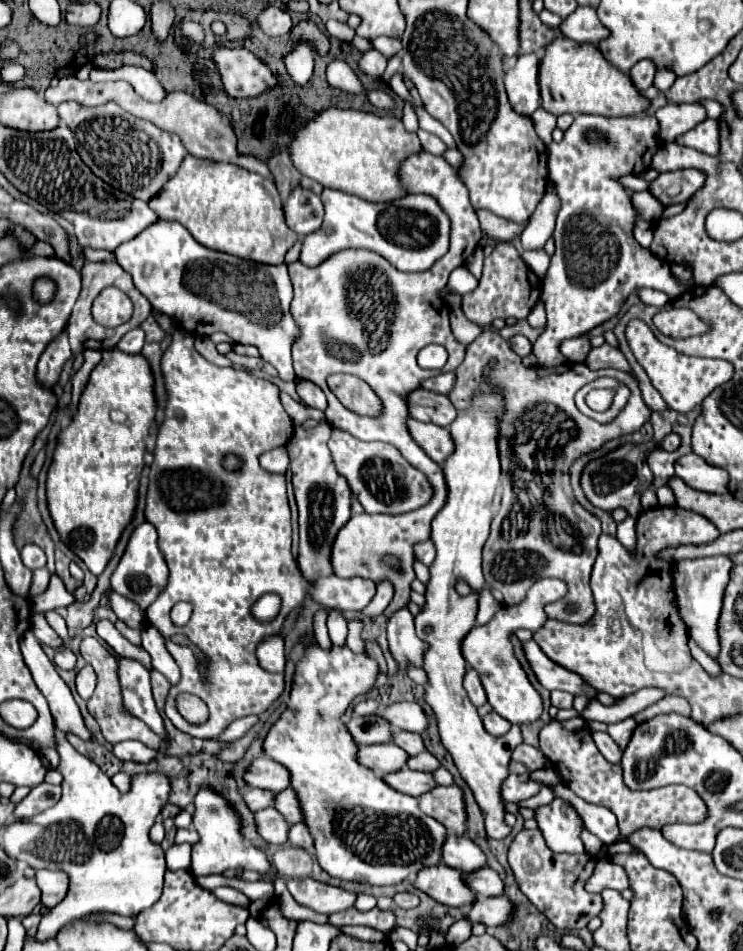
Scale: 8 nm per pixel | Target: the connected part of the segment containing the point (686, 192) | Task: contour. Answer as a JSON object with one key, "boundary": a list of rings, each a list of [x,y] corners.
{"boundary":[[[682,169],[672,173],[660,173],[648,187],[648,191],[662,203],[662,205],[676,205],[684,203],[696,189],[704,185],[702,173],[696,169]]]}

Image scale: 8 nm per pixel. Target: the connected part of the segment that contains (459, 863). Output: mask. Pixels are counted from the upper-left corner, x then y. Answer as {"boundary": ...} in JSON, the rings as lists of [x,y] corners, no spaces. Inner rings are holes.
{"boundary":[[[446,833],[444,845],[442,845],[442,861],[448,867],[454,867],[462,873],[470,873],[486,865],[486,855],[466,835]]]}

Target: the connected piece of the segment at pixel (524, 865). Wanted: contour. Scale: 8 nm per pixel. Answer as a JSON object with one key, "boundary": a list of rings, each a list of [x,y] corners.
{"boundary":[[[522,829],[508,849],[508,863],[518,883],[518,889],[528,897],[528,901],[546,915],[546,919],[558,929],[584,929],[592,917],[602,911],[600,895],[584,891],[586,879],[594,871],[594,857],[554,853],[542,841],[538,829]]]}

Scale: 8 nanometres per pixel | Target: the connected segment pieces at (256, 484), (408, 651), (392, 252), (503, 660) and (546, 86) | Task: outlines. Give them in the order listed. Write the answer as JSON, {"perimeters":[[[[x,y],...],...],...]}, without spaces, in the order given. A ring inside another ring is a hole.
{"perimeters":[[[[176,331],[176,333],[174,333],[174,339],[172,339],[172,343],[170,343],[170,355],[162,355],[162,375],[164,375],[164,383],[166,383],[166,395],[168,395],[168,399],[166,399],[166,415],[164,415],[162,425],[158,427],[156,447],[154,447],[154,451],[152,451],[154,461],[152,461],[150,471],[148,471],[148,493],[146,493],[144,515],[146,515],[146,521],[152,523],[152,525],[156,527],[156,531],[158,531],[158,547],[160,547],[160,551],[162,551],[162,555],[164,555],[164,561],[166,561],[166,565],[168,565],[170,575],[168,575],[168,585],[166,585],[166,589],[164,589],[164,591],[156,597],[156,601],[146,609],[146,625],[152,625],[152,627],[156,627],[156,629],[162,633],[162,637],[164,637],[164,641],[166,641],[166,649],[168,649],[170,655],[176,659],[176,663],[178,663],[178,667],[180,667],[180,671],[182,671],[180,683],[174,685],[174,687],[168,691],[168,695],[166,695],[166,707],[164,707],[166,717],[168,717],[168,719],[172,721],[172,725],[174,725],[176,729],[180,729],[182,733],[188,733],[188,735],[198,737],[198,739],[210,739],[210,737],[216,737],[218,733],[222,733],[232,721],[236,721],[236,719],[240,719],[240,717],[246,717],[246,715],[260,715],[260,713],[266,711],[266,709],[280,697],[280,693],[284,691],[284,675],[270,675],[270,673],[266,673],[264,669],[260,669],[254,651],[256,651],[256,645],[258,645],[264,637],[276,635],[276,633],[282,631],[282,623],[284,623],[286,615],[292,613],[292,609],[298,607],[298,605],[302,603],[304,591],[310,593],[310,597],[312,597],[316,603],[320,603],[320,605],[324,605],[324,607],[328,607],[328,609],[334,609],[334,607],[336,607],[336,609],[340,609],[340,611],[362,611],[362,609],[374,599],[376,583],[370,581],[370,579],[364,579],[364,577],[342,579],[342,577],[330,575],[330,577],[318,579],[318,581],[310,587],[310,585],[306,583],[306,579],[302,577],[300,569],[296,567],[294,557],[292,557],[292,553],[290,553],[290,545],[292,545],[292,539],[290,539],[290,537],[292,537],[292,527],[290,527],[290,507],[288,507],[288,499],[286,499],[286,479],[284,479],[284,475],[274,475],[274,473],[264,471],[264,469],[260,467],[260,463],[258,463],[258,455],[270,451],[270,449],[276,449],[276,447],[286,445],[286,443],[290,441],[290,437],[292,437],[292,431],[294,431],[292,419],[290,419],[288,413],[282,409],[279,398],[279,389],[276,385],[272,385],[272,383],[266,381],[266,379],[258,379],[258,377],[254,377],[254,375],[250,375],[250,373],[246,373],[246,371],[238,371],[238,369],[232,369],[232,367],[218,367],[218,365],[206,361],[206,359],[194,349],[194,339],[192,339],[192,335],[186,333],[186,331]],[[226,453],[234,453],[234,455],[242,457],[244,465],[242,465],[240,471],[230,473],[230,471],[226,471],[226,469],[222,467],[222,457],[224,457]],[[266,593],[274,593],[274,595],[278,595],[278,597],[282,599],[282,609],[280,609],[280,613],[278,613],[278,623],[262,623],[262,621],[258,621],[258,619],[252,615],[252,605],[254,605],[262,595],[266,595]],[[180,601],[186,601],[186,603],[196,605],[196,617],[194,617],[194,611],[192,611],[192,617],[190,617],[188,625],[184,625],[184,627],[174,625],[172,619],[170,619],[172,607],[174,607],[176,603],[180,603]],[[174,633],[184,633],[184,635],[188,635],[188,639],[192,641],[192,645],[196,645],[202,653],[206,653],[206,675],[204,675],[204,677],[202,677],[200,671],[198,671],[198,659],[194,657],[192,649],[188,649],[188,647],[178,647],[178,645],[174,645],[174,643],[170,641],[170,637],[172,637]],[[182,691],[192,693],[192,695],[198,695],[198,697],[208,705],[210,717],[208,717],[208,721],[206,721],[204,725],[190,725],[190,723],[186,723],[186,721],[178,715],[178,711],[176,711],[176,707],[174,707],[174,699],[176,699],[176,695],[182,693]]],[[[404,607],[390,615],[388,619],[388,643],[390,651],[396,657],[398,665],[404,667],[406,661],[422,665],[422,653],[426,649],[426,643],[420,641],[414,633],[414,617]]],[[[322,189],[324,220],[318,233],[304,239],[300,261],[308,267],[320,265],[326,257],[342,249],[368,249],[388,259],[398,271],[426,271],[448,249],[450,221],[438,203],[426,195],[406,195],[390,203],[370,203],[360,197]]],[[[556,577],[538,579],[530,587],[528,597],[520,605],[502,607],[490,623],[474,627],[466,635],[466,641],[462,641],[462,653],[464,653],[466,661],[478,671],[480,681],[482,681],[484,691],[486,691],[486,697],[488,697],[488,703],[492,705],[492,709],[500,717],[504,717],[512,725],[524,725],[524,723],[536,721],[538,715],[542,713],[542,699],[540,699],[538,691],[530,685],[530,681],[528,681],[524,669],[520,667],[520,663],[516,661],[508,637],[514,633],[514,629],[536,631],[538,627],[542,627],[546,623],[544,605],[548,601],[558,601],[566,593],[568,593],[568,585],[562,579],[556,579]]],[[[566,37],[554,39],[544,47],[544,57],[540,59],[540,67],[538,67],[538,85],[540,85],[540,95],[542,95],[542,107],[552,113],[552,115],[564,115],[564,113],[594,113],[594,115],[640,115],[646,107],[648,101],[632,87],[632,81],[628,75],[620,73],[618,69],[614,69],[598,51],[596,45],[592,43],[574,43]]]]}

